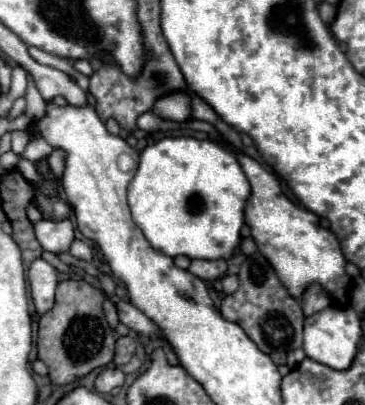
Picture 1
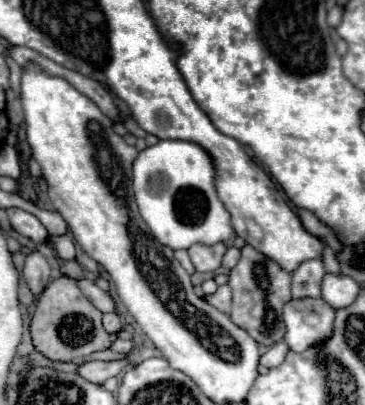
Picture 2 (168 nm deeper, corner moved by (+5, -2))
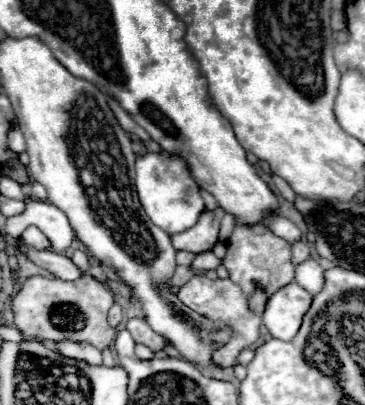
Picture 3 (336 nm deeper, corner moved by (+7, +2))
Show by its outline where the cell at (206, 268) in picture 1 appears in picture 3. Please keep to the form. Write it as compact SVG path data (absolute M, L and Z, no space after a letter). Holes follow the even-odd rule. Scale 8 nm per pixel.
M218 208L216 212L204 212L196 226L192 226L188 232L172 236L172 244L176 250L188 250L192 254L204 254L210 252L218 244L218 230L220 220L224 216L224 210Z

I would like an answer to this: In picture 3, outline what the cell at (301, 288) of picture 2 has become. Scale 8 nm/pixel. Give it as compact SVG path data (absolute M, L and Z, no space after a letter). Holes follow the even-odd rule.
M296 242L296 244L292 244L292 262L294 262L294 266L296 264L302 264L304 260L308 260L312 256L312 250L310 250L310 246L306 244L306 242Z

